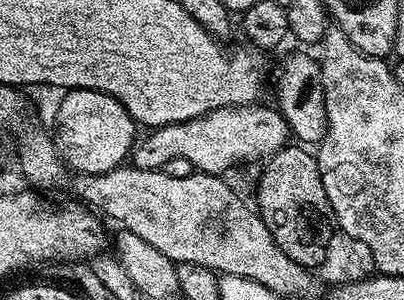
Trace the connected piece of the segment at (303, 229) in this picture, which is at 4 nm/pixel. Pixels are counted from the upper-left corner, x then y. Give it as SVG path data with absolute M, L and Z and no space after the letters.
M288 144L262 163L254 205L259 219L289 260L308 268L319 268L333 233L333 215L329 196L325 196L325 184L321 184L319 159L307 150L310 149L299 144Z

